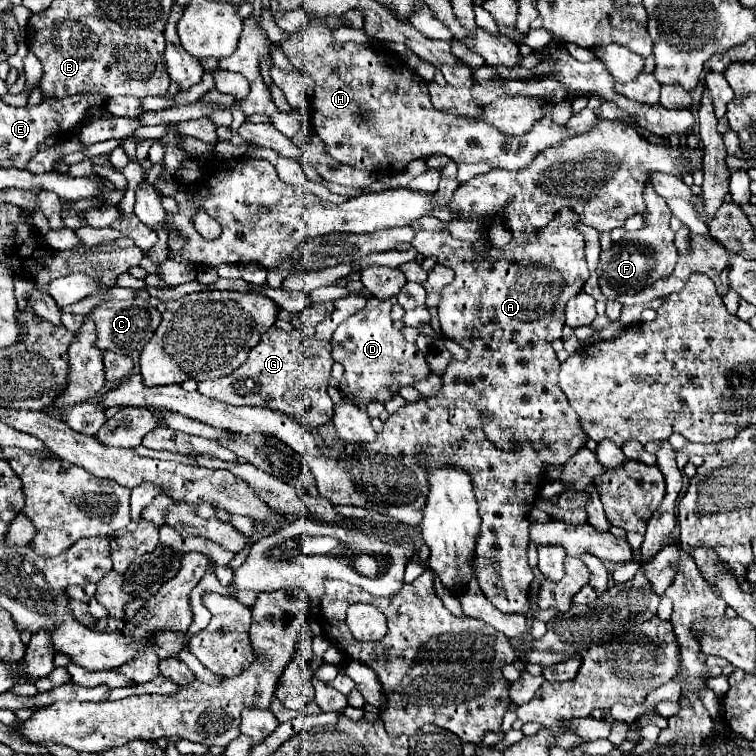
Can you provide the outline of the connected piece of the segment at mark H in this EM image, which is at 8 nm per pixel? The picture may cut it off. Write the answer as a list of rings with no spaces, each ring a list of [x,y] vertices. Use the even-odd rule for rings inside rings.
[[[325,25],[299,31],[297,39],[283,43],[283,51],[295,69],[303,70],[317,81],[313,129],[325,143],[325,151],[341,165],[392,175],[423,155],[447,155],[455,163],[485,161],[493,169],[519,171],[543,149],[579,135],[547,117],[539,119],[529,133],[517,137],[499,133],[499,129],[485,121],[437,111],[429,99],[429,83],[419,79],[417,73],[399,65],[395,59],[389,61],[373,47],[345,43],[341,49],[331,49],[331,33],[333,29]],[[395,137],[405,137],[405,142],[398,141],[404,145],[395,145]],[[383,164],[386,170],[379,169]]]

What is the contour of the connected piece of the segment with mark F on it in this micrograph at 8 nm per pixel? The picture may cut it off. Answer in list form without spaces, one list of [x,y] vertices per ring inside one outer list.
[[[651,185],[645,187],[645,225],[641,229],[641,239],[629,239],[629,241],[617,241],[607,253],[599,253],[599,265],[597,265],[597,275],[599,275],[599,285],[601,293],[607,299],[617,299],[619,295],[635,295],[643,287],[655,283],[657,279],[665,279],[671,275],[675,261],[677,261],[677,249],[673,243],[673,231],[669,229],[669,219],[671,219],[671,209],[667,207],[665,199],[659,197]]]

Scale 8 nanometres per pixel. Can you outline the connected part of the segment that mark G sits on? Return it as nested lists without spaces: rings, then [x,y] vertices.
[[[349,291],[345,299],[337,299],[335,313],[331,313],[317,327],[317,333],[313,335],[313,339],[307,339],[297,329],[283,331],[283,329],[271,327],[267,333],[263,333],[259,345],[251,349],[247,361],[239,369],[235,369],[235,373],[229,373],[227,377],[221,377],[215,381],[199,383],[199,391],[227,405],[267,407],[271,411],[297,417],[299,423],[309,423],[315,427],[331,421],[333,403],[327,395],[327,381],[331,377],[331,367],[333,367],[331,333],[333,333],[333,327],[337,327],[343,319],[357,313],[365,305],[365,301],[367,297],[363,291]]]

